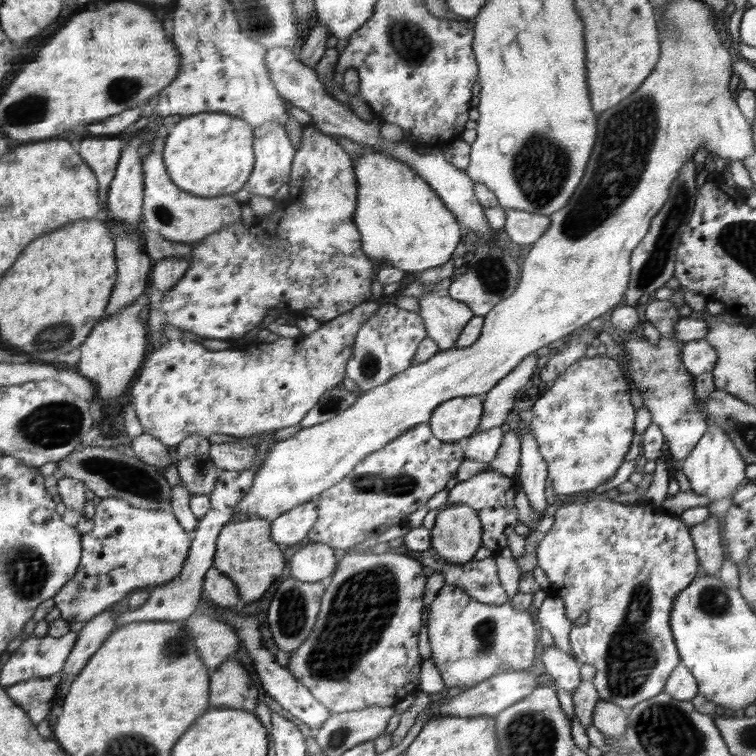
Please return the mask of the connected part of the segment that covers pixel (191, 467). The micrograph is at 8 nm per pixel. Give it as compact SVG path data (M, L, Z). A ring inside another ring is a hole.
M208 452L191 454L184 460L178 460L175 464L190 494L210 496L214 492L221 469L212 462Z

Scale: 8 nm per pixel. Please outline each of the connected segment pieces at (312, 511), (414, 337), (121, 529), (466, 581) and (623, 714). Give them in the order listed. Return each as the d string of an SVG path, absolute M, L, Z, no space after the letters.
M316 501L300 504L271 522L271 536L276 544L292 546L307 537L318 515Z
M392 303L380 304L379 309L371 314L368 320L362 325L362 328L357 332L354 344L352 345L353 352L350 362L347 364L345 378L354 380L358 390L372 391L382 384L387 384L391 379L400 375L400 372L407 371L408 368L414 366L414 355L418 350L418 345L427 337L426 324L422 324L422 318L416 312L410 312L398 308Z
M104 498L97 506L94 518L95 526L83 534L83 562L75 578L56 595L56 606L61 610L62 618L68 622L91 621L100 612L122 600L128 592L142 586L162 586L177 578L183 572L190 548L190 538L186 529L179 523L178 517L172 510L150 510L134 508L126 501L118 498Z
M493 556L461 565L437 562L435 571L444 575L446 585L458 585L481 603L500 606L509 602L510 598L499 580L498 565Z
M598 701L593 712L593 725L606 737L623 740L628 726L628 711L608 701Z

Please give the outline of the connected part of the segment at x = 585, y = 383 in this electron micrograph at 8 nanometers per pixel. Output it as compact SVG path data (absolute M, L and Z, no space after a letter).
M600 353L574 362L554 386L536 400L528 428L549 464L548 479L557 495L594 490L614 476L625 461L634 438L634 406L630 404L628 390L618 362Z

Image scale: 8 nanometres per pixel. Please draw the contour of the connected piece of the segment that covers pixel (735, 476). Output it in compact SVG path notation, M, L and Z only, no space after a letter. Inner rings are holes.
M710 426L703 439L695 446L695 450L687 456L682 467L682 474L689 480L690 491L706 496L710 504L727 498L735 493L746 481L747 461L736 448L736 445L726 436L720 426Z

